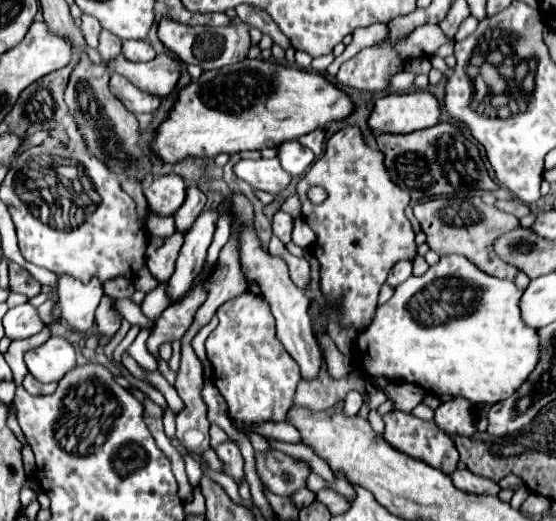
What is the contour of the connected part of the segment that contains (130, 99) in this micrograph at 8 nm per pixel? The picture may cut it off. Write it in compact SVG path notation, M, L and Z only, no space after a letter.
M112 73L112 77L110 77L110 91L132 113L154 113L160 105L160 101L154 95L148 95L148 93L136 89L128 79L124 79L122 75L116 75L116 73Z

